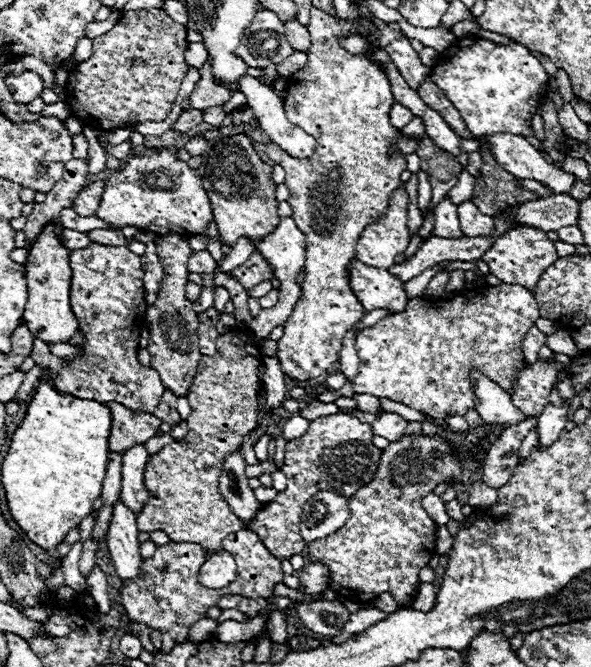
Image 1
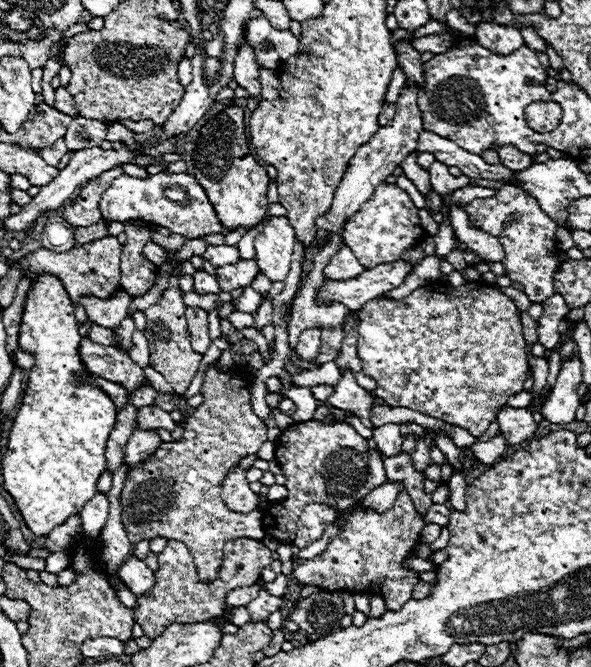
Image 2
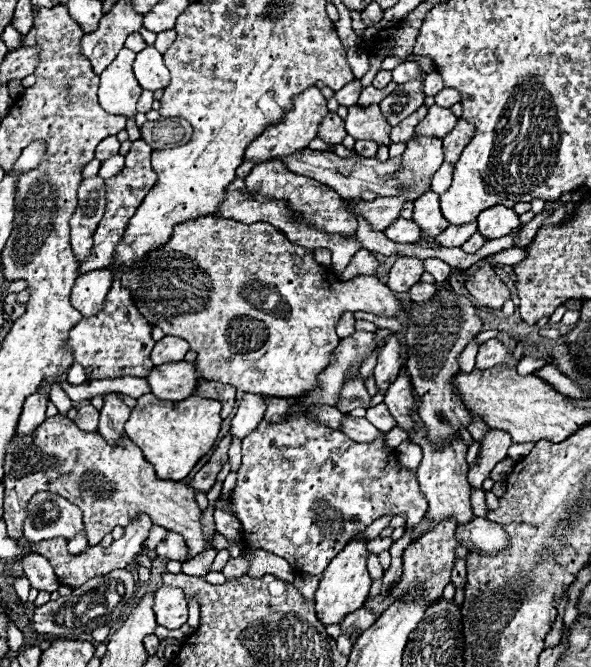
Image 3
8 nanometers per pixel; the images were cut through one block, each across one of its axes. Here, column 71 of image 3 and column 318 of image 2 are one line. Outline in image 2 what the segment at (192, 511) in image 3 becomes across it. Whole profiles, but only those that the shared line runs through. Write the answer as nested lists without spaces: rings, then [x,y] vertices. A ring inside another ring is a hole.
[[[308,420],[290,426],[276,440],[276,462],[286,476],[288,496],[284,500],[272,502],[264,512],[264,532],[282,542],[290,544],[296,538],[296,522],[310,502],[326,502],[336,510],[344,510],[350,504],[356,504],[364,494],[382,486],[386,482],[386,472],[382,458],[376,450],[368,446],[368,440],[362,438],[348,422],[324,424],[320,420]]]

